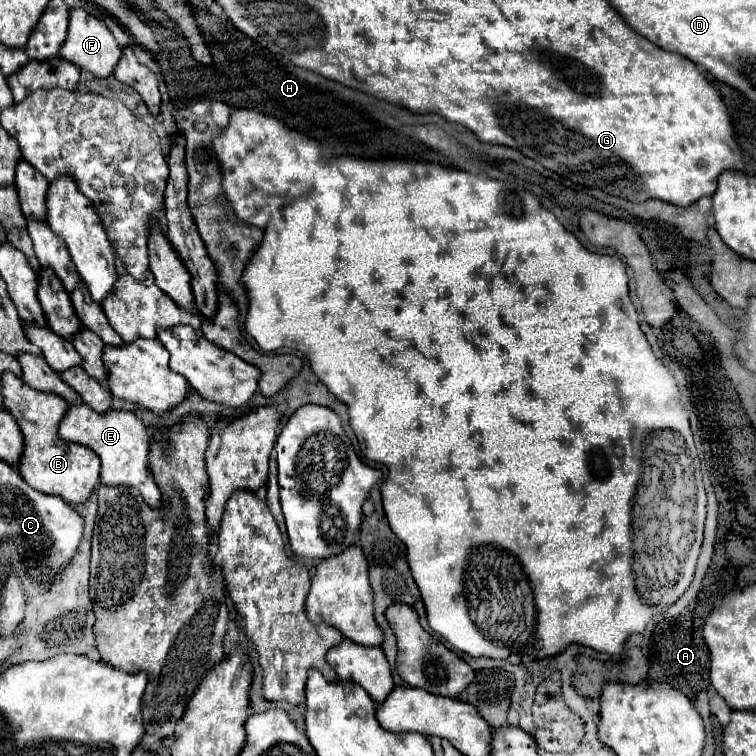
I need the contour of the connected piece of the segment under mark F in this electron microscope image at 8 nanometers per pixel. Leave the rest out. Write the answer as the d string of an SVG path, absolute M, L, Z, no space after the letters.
M77 8L77 10L71 10L71 14L69 14L69 30L67 30L65 46L61 46L61 50L59 50L59 56L77 64L79 68L87 68L97 78L107 78L121 58L121 46L113 38L111 30L99 18Z

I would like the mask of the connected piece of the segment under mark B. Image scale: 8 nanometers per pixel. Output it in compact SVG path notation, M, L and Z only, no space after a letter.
M11 372L1 374L1 384L3 384L5 408L13 414L23 434L25 446L17 466L19 474L35 490L59 496L67 504L75 506L85 502L99 484L101 462L97 462L97 454L93 454L93 450L59 438L57 430L61 416L67 410L67 402L63 398L57 398L55 394L43 394L39 390L33 390L31 386L25 386L25 382Z

